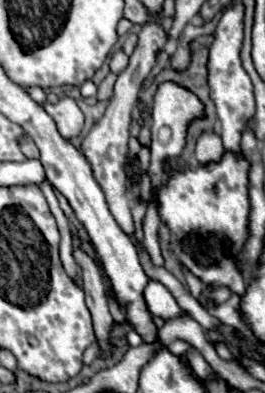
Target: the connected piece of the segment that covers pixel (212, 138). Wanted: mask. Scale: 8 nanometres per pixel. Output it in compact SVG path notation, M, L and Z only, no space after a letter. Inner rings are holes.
M203 132L197 140L195 146L195 156L199 160L199 164L211 164L211 162L219 162L223 156L225 148L221 142L221 136L217 132Z

